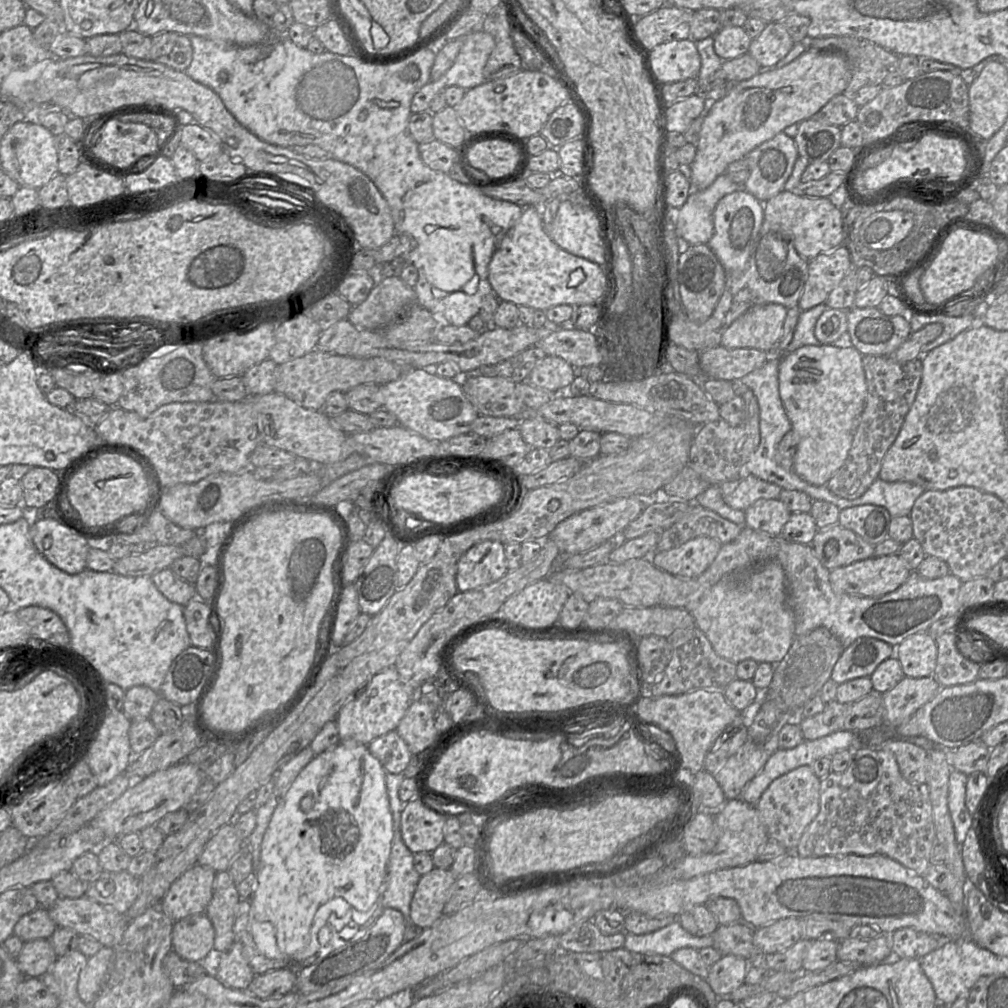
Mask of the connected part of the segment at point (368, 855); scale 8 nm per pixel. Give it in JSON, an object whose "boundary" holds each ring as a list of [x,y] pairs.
{"boundary":[[[341,741],[331,750],[314,756],[310,763],[299,773],[285,797],[274,810],[261,844],[256,888],[250,899],[250,929],[254,942],[262,955],[270,959],[296,959],[296,954],[304,950],[310,942],[310,927],[316,911],[333,898],[343,898],[360,912],[367,912],[378,901],[386,878],[387,864],[394,836],[393,817],[385,777],[386,771],[379,760],[370,753],[367,745],[356,741]]]}

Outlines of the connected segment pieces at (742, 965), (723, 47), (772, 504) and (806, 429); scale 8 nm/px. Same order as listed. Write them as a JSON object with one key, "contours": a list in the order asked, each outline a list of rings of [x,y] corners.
{"contours":[[[[722,955],[721,959],[709,967],[707,982],[719,998],[729,996],[733,991],[745,983],[746,973],[750,962],[736,955]]],[[[721,27],[713,37],[714,51],[723,61],[748,53],[752,40],[743,27]]],[[[779,498],[759,499],[745,510],[745,526],[771,535],[781,535],[791,514]]],[[[802,346],[780,360],[779,393],[792,430],[799,436],[794,472],[812,485],[826,485],[845,462],[865,408],[863,355],[854,346]]]]}

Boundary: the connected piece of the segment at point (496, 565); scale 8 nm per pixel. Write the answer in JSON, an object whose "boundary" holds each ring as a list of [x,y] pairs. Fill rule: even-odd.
{"boundary":[[[486,540],[469,548],[459,559],[456,572],[458,591],[468,591],[490,584],[508,571],[505,545]]]}

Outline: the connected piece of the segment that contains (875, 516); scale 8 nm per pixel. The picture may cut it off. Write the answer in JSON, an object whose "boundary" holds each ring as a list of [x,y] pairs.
{"boundary":[[[868,504],[841,510],[838,524],[875,546],[889,537],[890,522],[884,507]]]}

